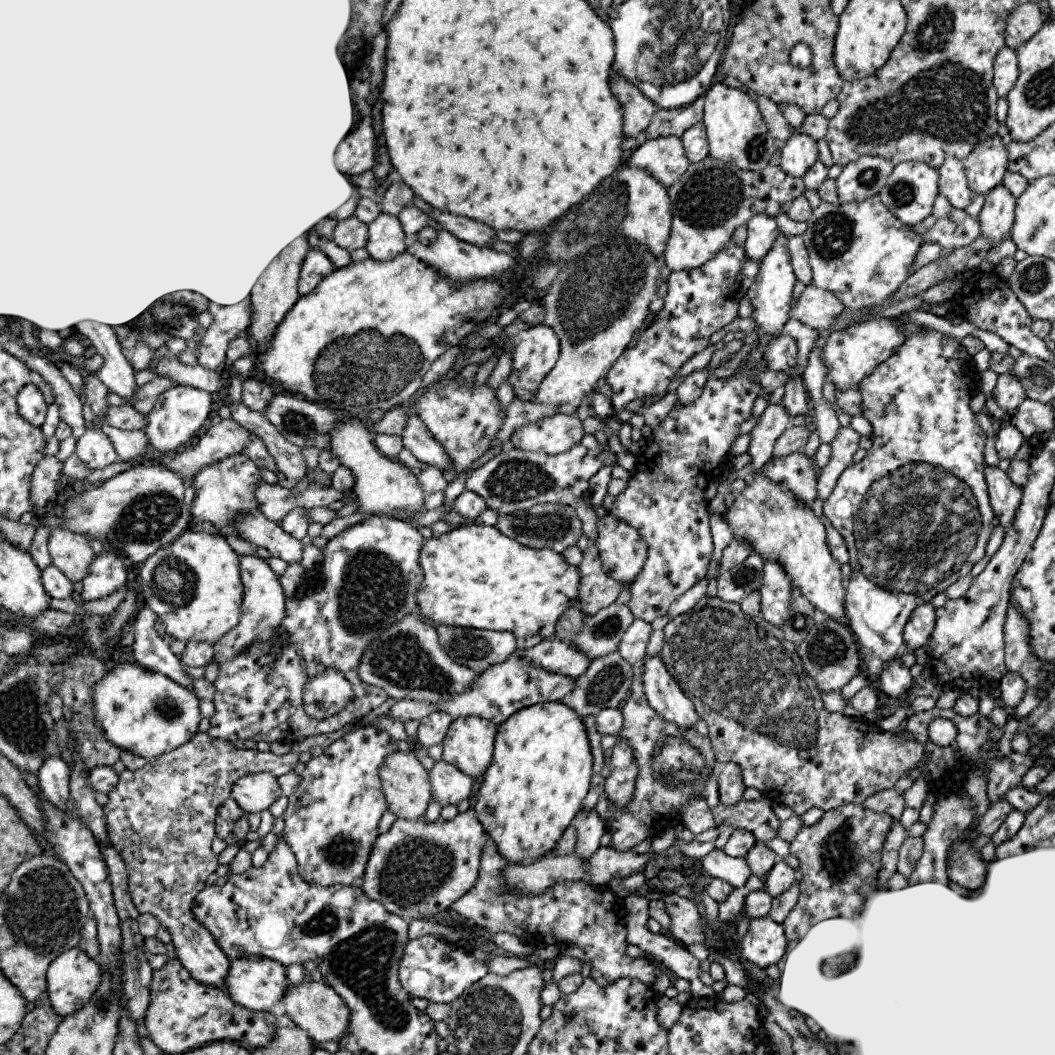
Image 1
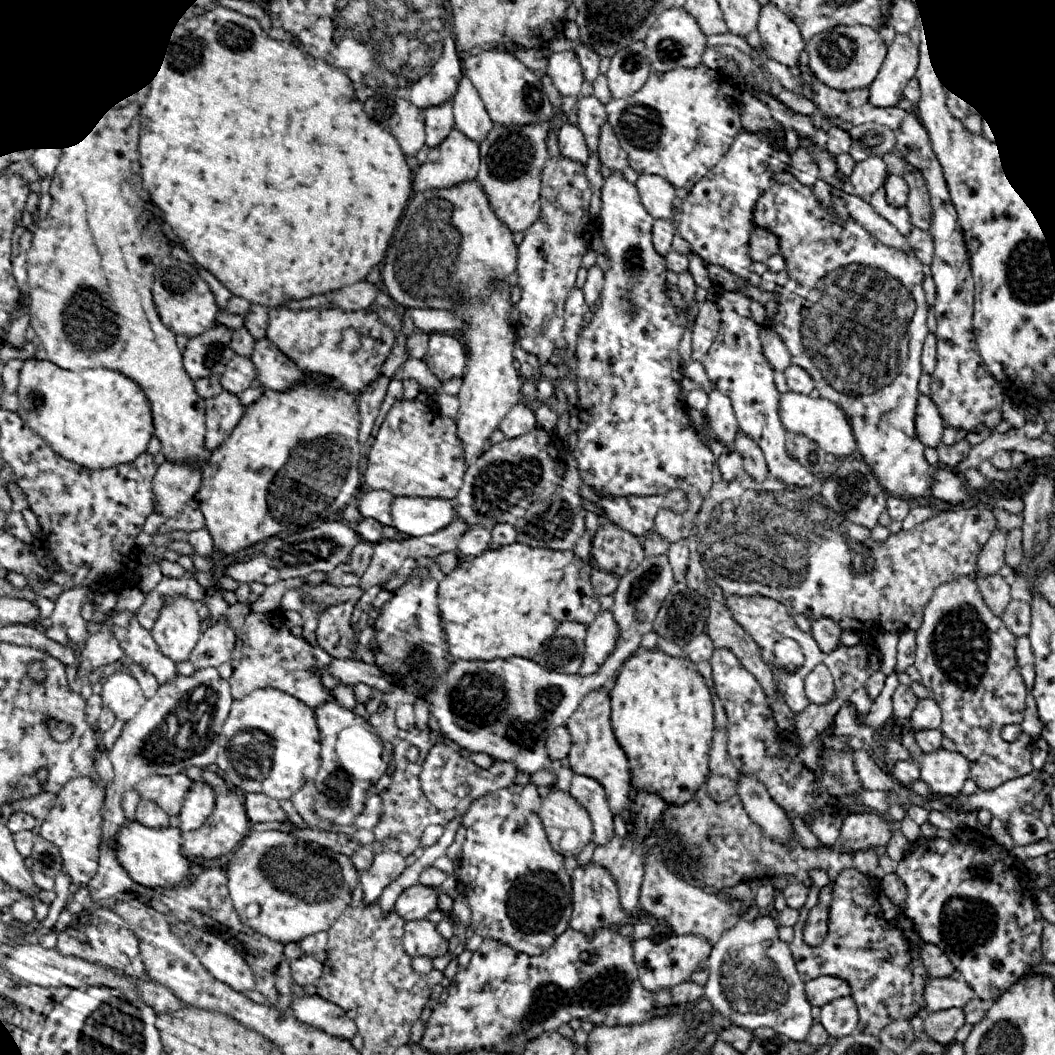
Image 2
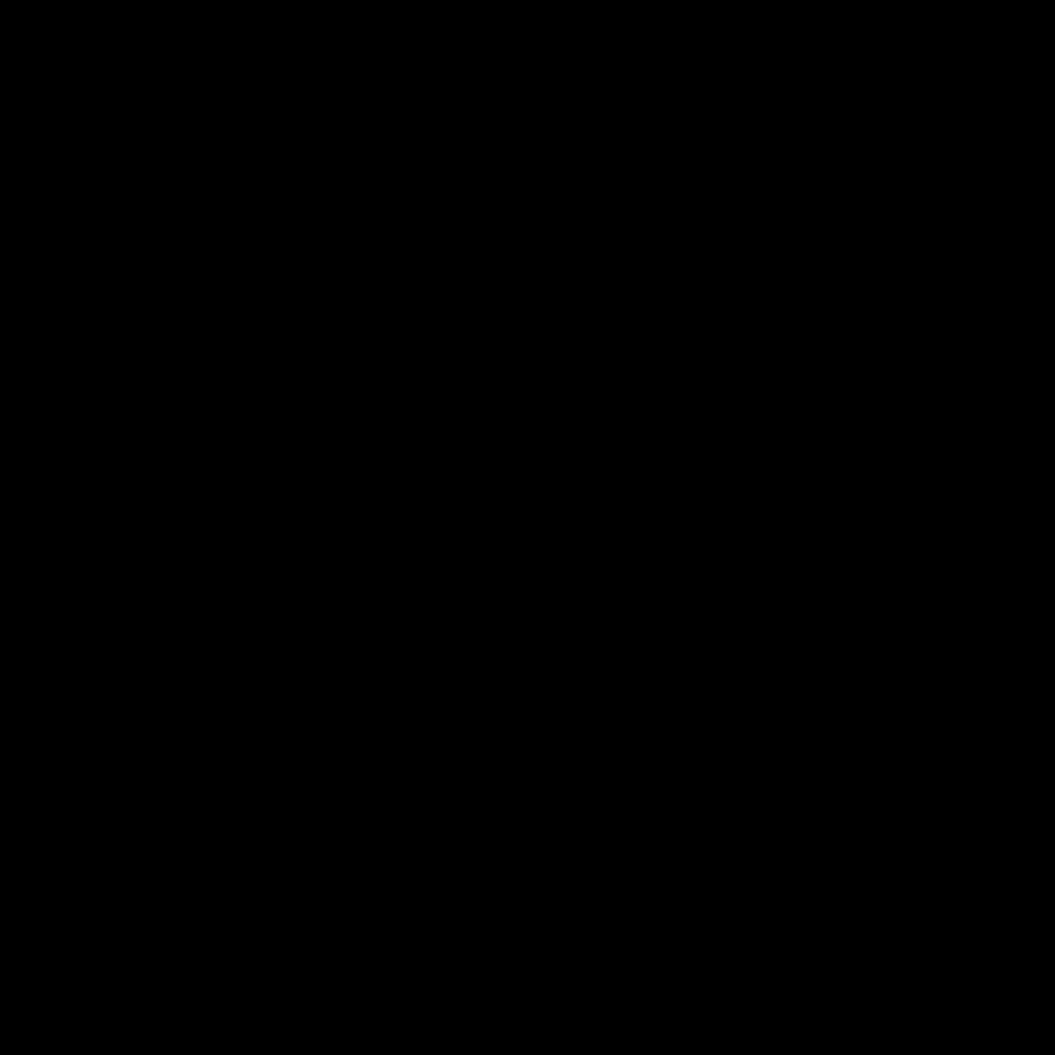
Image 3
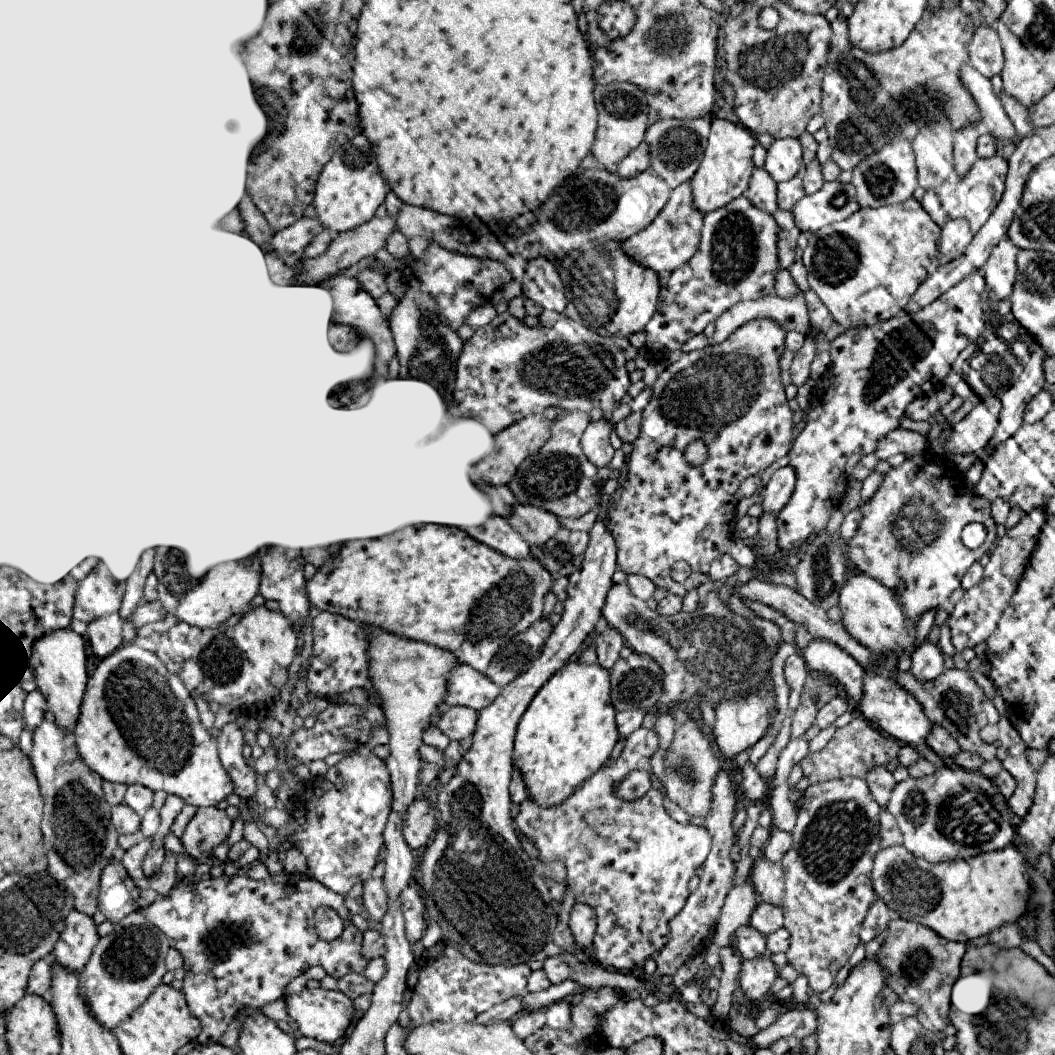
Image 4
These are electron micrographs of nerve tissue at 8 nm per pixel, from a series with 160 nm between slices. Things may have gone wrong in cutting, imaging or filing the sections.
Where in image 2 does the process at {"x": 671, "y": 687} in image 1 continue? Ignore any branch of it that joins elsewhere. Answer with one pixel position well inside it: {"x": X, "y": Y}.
{"x": 788, "y": 654}

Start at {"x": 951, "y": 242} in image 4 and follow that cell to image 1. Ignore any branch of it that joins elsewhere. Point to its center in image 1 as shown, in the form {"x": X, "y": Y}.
{"x": 986, "y": 166}

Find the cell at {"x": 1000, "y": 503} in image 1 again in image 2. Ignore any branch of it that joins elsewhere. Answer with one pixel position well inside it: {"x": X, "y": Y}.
{"x": 860, "y": 212}

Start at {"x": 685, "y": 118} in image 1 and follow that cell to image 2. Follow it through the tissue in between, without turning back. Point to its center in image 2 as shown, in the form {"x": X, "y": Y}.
{"x": 438, "y": 121}

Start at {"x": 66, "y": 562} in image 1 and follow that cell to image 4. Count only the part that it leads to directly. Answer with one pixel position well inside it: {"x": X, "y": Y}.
{"x": 102, "y": 594}

